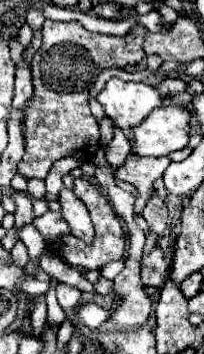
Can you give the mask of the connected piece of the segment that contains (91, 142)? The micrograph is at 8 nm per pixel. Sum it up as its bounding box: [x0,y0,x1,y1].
[17,20,145,178]

